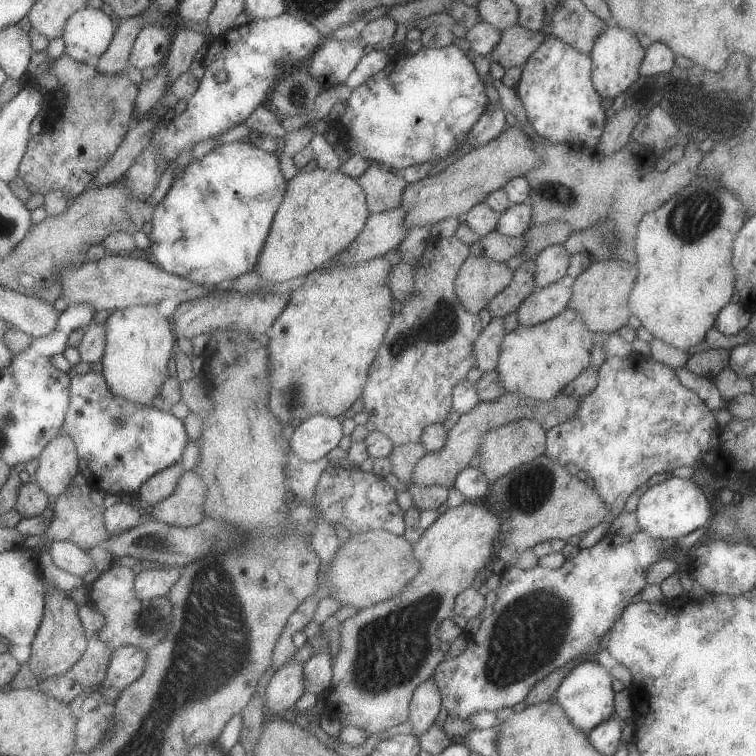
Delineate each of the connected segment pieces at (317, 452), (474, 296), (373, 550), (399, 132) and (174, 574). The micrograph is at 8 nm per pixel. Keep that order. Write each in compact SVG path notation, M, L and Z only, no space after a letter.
M319 414L298 425L292 446L302 460L314 462L324 458L326 454L334 454L344 440L344 424L330 414Z
M470 254L458 271L454 290L468 312L479 314L512 282L512 278L514 272L506 262L496 262L482 254Z
M386 529L371 530L362 534L352 534L347 542L342 544L336 560L330 564L328 580L334 586L332 597L339 601L339 606L352 605L363 611L368 607L389 601L409 588L414 578L421 573L422 564L418 562L412 542L408 542L403 535L392 534Z
M457 45L439 49L423 46L413 56L391 60L384 72L353 91L347 101L348 110L338 124L339 143L364 158L397 169L426 162L441 163L447 149L451 149L451 142L465 139L490 104L474 63Z
M180 568L145 569L137 575L138 598L152 600L169 596L183 577Z

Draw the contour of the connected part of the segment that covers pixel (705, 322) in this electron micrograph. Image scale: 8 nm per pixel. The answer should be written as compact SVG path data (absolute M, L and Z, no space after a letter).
M698 172L688 186L641 218L635 238L638 276L628 304L632 315L640 319L641 325L654 338L680 350L690 350L705 339L720 310L734 296L736 274L732 266L732 245L746 221L746 206L738 194L728 192L716 178L702 176Z

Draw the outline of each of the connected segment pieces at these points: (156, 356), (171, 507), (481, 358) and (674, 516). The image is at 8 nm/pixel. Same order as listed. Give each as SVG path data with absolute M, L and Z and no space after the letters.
M157 304L140 305L115 311L107 320L108 348L103 364L104 373L108 379L110 390L124 398L126 402L136 402L142 406L154 406L154 398L161 395L170 376L170 360L178 354L178 338L174 332L171 317L165 317Z
M195 470L186 471L174 496L150 508L150 516L176 526L194 527L206 516L210 486Z
M494 317L494 320L485 325L480 338L474 342L476 367L481 368L484 372L498 368L502 342L509 333L505 328L505 319L505 317Z
M671 477L662 483L655 484L642 493L636 508L637 523L642 531L647 532L656 539L679 539L694 532L697 528L706 527L713 517L712 508L708 498L692 479Z

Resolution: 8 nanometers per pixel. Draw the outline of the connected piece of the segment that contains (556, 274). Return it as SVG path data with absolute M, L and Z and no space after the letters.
M562 244L545 248L534 259L536 262L536 286L544 288L552 283L567 281L566 270L570 265L570 254Z

